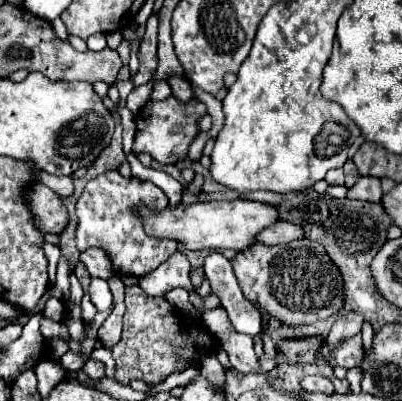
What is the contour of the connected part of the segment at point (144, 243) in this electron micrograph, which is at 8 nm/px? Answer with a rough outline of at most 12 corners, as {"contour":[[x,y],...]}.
{"contour":[[107,171],[77,201],[75,243],[99,247],[117,275],[143,277],[175,251],[147,235],[139,207],[167,195]]}

